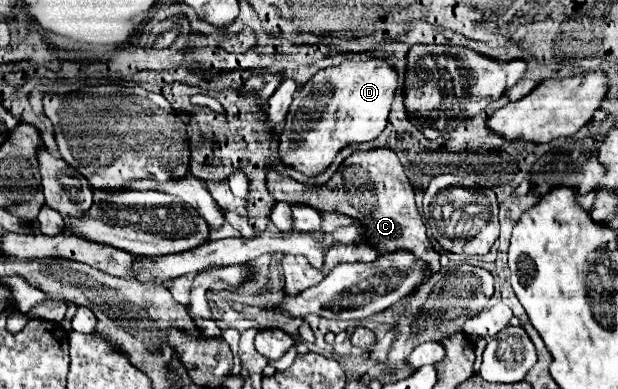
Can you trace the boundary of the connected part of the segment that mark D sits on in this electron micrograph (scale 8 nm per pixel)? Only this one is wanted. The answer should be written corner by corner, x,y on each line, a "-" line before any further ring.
380,57
318,71
300,91
296,91
296,99
288,109
278,135
280,163
308,177
316,177
334,163
344,147
374,141
388,123
390,105
398,87
396,79
398,73

